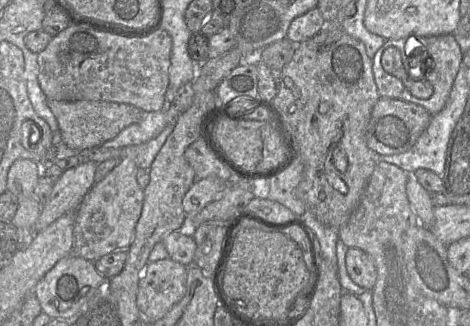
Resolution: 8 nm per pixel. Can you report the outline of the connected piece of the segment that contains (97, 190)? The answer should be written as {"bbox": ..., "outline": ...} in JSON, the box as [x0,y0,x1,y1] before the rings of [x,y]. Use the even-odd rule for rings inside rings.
{"bbox":[72,158,144,262],"outline":[[[124,158],[85,194],[75,210],[72,254],[95,262],[116,250],[128,251],[144,198],[144,189],[136,178],[138,169],[134,160]]]}

